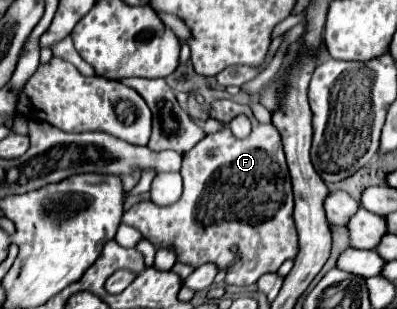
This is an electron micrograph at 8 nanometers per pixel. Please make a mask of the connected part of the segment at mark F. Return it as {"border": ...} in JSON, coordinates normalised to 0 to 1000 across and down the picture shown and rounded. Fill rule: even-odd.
{"border":[[[539,327],[529,372],[564,398],[584,392],[589,372],[620,372],[635,392],[635,430],[615,456],[594,450],[574,411],[549,430],[519,437],[458,508],[453,563],[461,583],[461,621],[433,670],[393,670],[383,650],[353,650],[322,683],[312,683],[307,715],[348,741],[393,806],[428,806],[448,845],[504,864],[524,845],[539,845],[549,871],[574,871],[574,922],[635,922],[655,890],[700,877],[720,838],[741,838],[751,819],[751,761],[736,709],[736,599],[710,489],[705,424],[685,424],[675,398],[655,398],[625,340],[589,327]],[[579,799],[599,799],[599,825],[584,825]]]}

